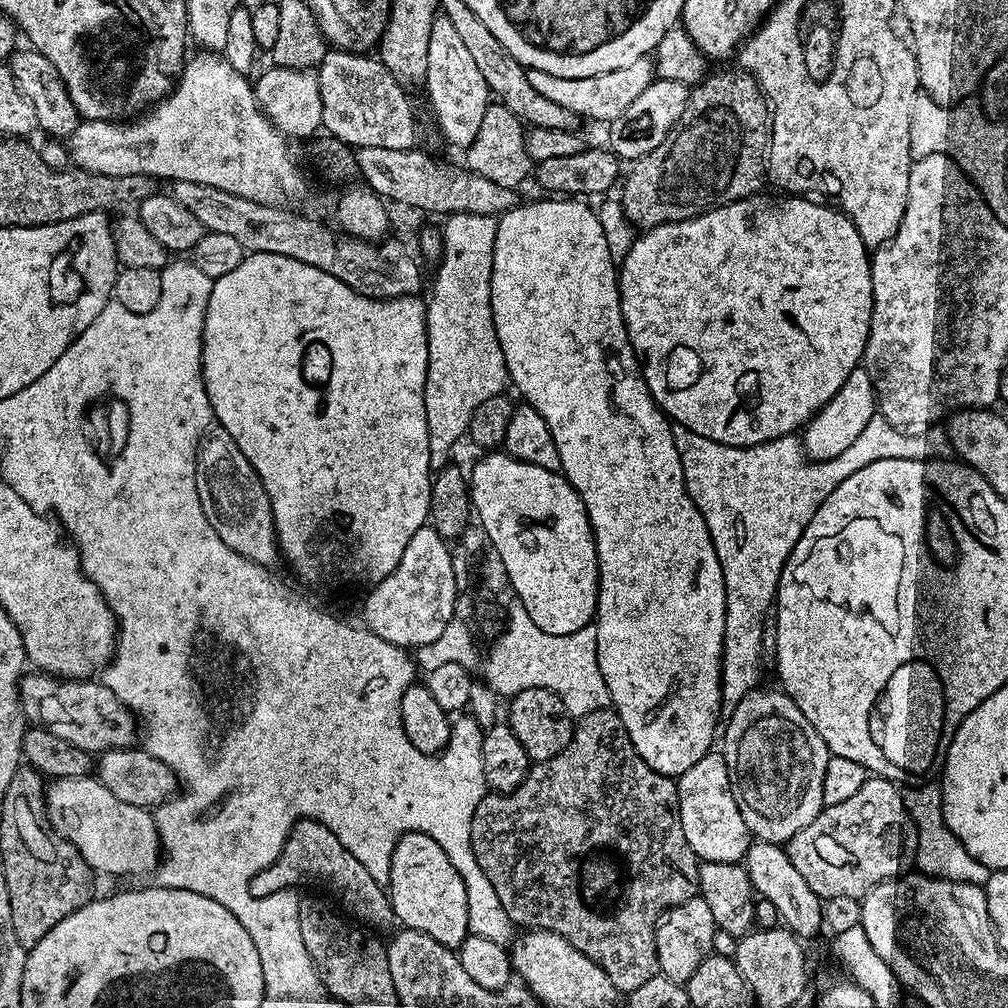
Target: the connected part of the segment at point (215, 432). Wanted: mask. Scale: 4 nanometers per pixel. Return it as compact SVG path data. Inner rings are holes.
M213 427L200 445L196 482L200 485L202 510L222 542L255 564L272 566L276 556L278 560L278 545L276 520L272 516L266 486L262 486L246 454L238 450L238 442L234 442L234 438L230 438L230 434L226 434L222 427Z

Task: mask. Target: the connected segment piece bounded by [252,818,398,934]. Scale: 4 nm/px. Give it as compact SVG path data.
M301 818L296 821L276 861L252 879L252 894L269 896L275 892L299 889L299 884L304 888L321 888L322 891L329 892L333 896L331 899L353 921L377 933L384 934L387 928L397 927L398 921L385 885L370 878L366 866L362 866L362 862L358 862L358 858L354 858L354 854L350 854L350 850L346 850L342 842L338 842L336 833L317 820Z

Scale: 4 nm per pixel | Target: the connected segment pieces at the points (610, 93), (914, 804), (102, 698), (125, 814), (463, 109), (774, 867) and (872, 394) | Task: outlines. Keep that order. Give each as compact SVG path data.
M647 56L638 58L619 70L610 70L610 74L594 74L594 78L554 78L554 74L546 74L546 70L528 69L530 86L542 94L542 98L550 98L550 102L558 102L558 106L566 106L573 117L589 116L592 120L616 117L637 98L654 79L654 64Z
M925 782L919 786L909 787L904 792L904 804L908 808L913 828L918 830L918 850L914 857L914 864L923 875L934 876L937 880L952 880L956 884L979 884L983 886L988 883L990 869L982 862L978 862L978 858L974 858L974 854L970 854L966 850L966 846L962 846L962 842L958 842L958 838L954 838L950 826L946 826L946 818L942 814L942 794L939 783Z
M72 680L72 688L64 688L64 739L93 754L109 748L130 748L138 740L138 720L103 682Z
M92 774L82 777L53 779L46 788L46 803L49 821L59 829L65 840L69 840L80 851L82 858L86 858L86 862L92 868L93 873L100 874L100 872L105 872L108 876L140 876L143 872L148 872L148 874L155 873L162 859L162 845L160 831L156 828L155 815L149 809L130 806L130 802L122 802L122 798L114 798L114 794L110 794L110 790L106 790L104 783Z
M438 42L438 46L430 46L426 54L426 78L423 87L428 88L428 100L432 103L432 112L436 115L436 124L440 132L452 144L457 144L460 150L467 150L478 136L478 129L482 126L482 118L486 114L490 103L490 93L486 86L486 78L478 70L472 55L466 51L462 42Z
M752 842L748 846L748 855L742 861L750 874L752 891L757 897L769 900L774 906L777 917L801 938L812 936L820 928L824 920L822 901L819 896L810 890L806 878L798 874L794 862L790 862L787 851L779 844L765 844Z
M861 366L856 368L846 382L842 382L842 390L822 406L817 416L812 417L802 429L803 450L810 460L823 462L838 458L842 450L846 450L862 434L866 422L877 415L877 395L875 384Z

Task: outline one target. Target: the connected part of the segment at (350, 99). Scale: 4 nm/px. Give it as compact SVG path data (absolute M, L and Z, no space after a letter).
M332 48L323 56L320 65L317 65L323 129L326 132L328 130L339 143L352 148L413 148L417 143L416 130L407 91L377 57L370 57L363 53Z

